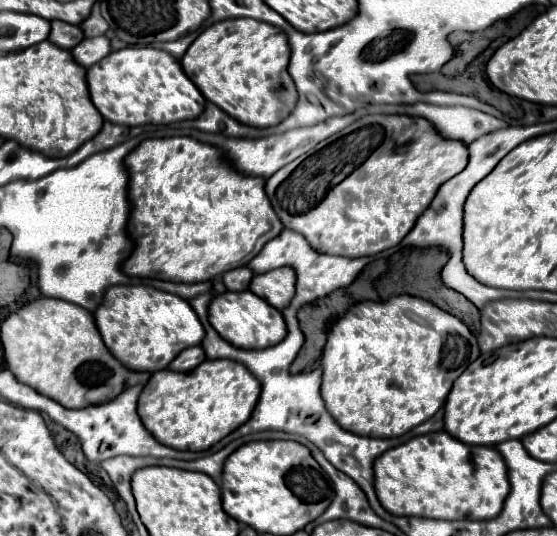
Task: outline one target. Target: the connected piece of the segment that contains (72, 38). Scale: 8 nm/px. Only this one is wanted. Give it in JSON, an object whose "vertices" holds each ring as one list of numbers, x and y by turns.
{"vertices":[[51,20,51,34,49,34,49,40,65,50,71,50,75,48,81,40,85,38,83,30,79,26,73,26,73,24,65,24,61,20]]}

